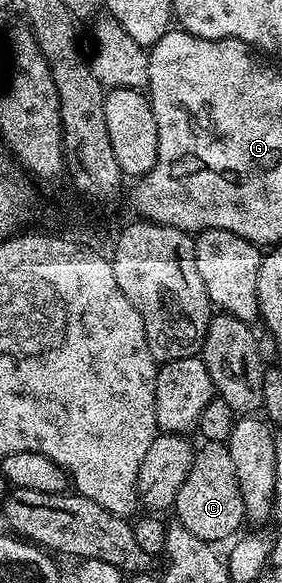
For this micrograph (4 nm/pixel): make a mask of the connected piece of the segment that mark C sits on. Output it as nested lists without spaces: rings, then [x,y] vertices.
[[[210,440],[201,445],[196,448],[196,457],[190,466],[190,474],[186,474],[186,482],[182,482],[182,490],[178,490],[174,513],[175,519],[190,530],[194,538],[217,542],[227,536],[235,537],[239,528],[245,527],[242,490],[238,486],[238,474],[234,474],[234,458],[230,458],[227,443]]]

